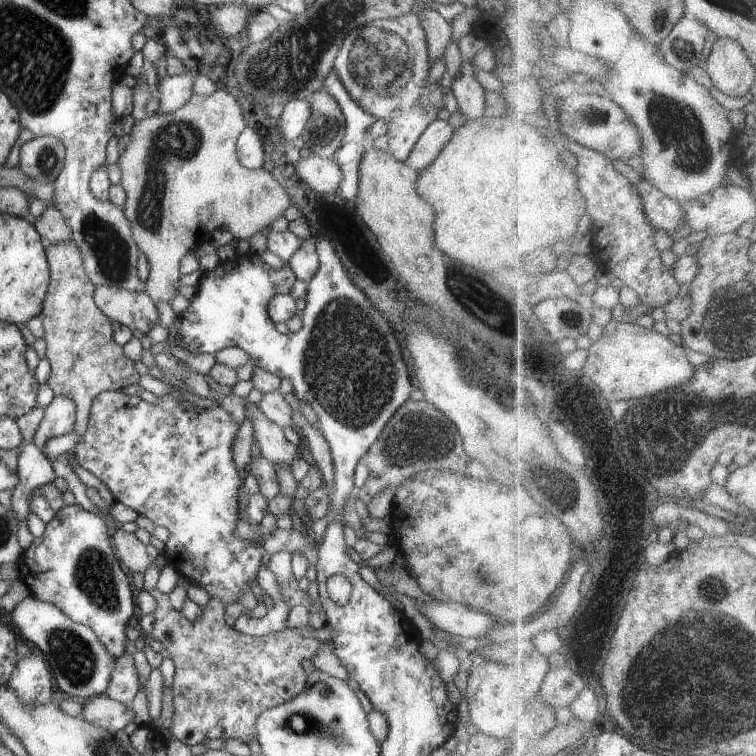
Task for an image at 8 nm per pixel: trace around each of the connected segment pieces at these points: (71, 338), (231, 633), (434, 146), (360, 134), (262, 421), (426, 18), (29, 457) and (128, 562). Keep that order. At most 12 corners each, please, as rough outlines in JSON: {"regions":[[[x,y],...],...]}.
{"regions":[[[42,239],[47,381],[76,405],[139,384],[73,240]],[[211,598],[192,621],[156,602],[175,666],[173,739],[256,738],[259,714],[306,690],[320,640],[260,637]],[[431,122],[405,163],[417,173],[440,154],[455,129]],[[336,70],[322,84],[346,121],[330,158],[342,168],[334,194],[354,201],[358,166],[377,120],[350,98]],[[246,402],[246,418],[261,456],[278,466],[298,459],[298,445],[257,404]],[[430,4],[419,15],[430,65],[444,58],[452,25]],[[33,442],[20,445],[18,486],[10,508],[24,524],[31,510],[28,496],[56,474]],[[118,527],[110,542],[114,556],[132,574],[155,562],[134,533]]]}

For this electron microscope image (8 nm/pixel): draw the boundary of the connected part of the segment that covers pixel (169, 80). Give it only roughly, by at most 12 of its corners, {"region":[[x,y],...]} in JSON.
{"region":[[198,72],[158,75],[159,109],[168,114],[194,94]]}

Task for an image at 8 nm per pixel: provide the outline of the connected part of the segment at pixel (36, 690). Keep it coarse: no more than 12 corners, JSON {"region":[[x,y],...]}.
{"region":[[43,655],[16,662],[7,685],[26,704],[48,704],[52,677]]}

